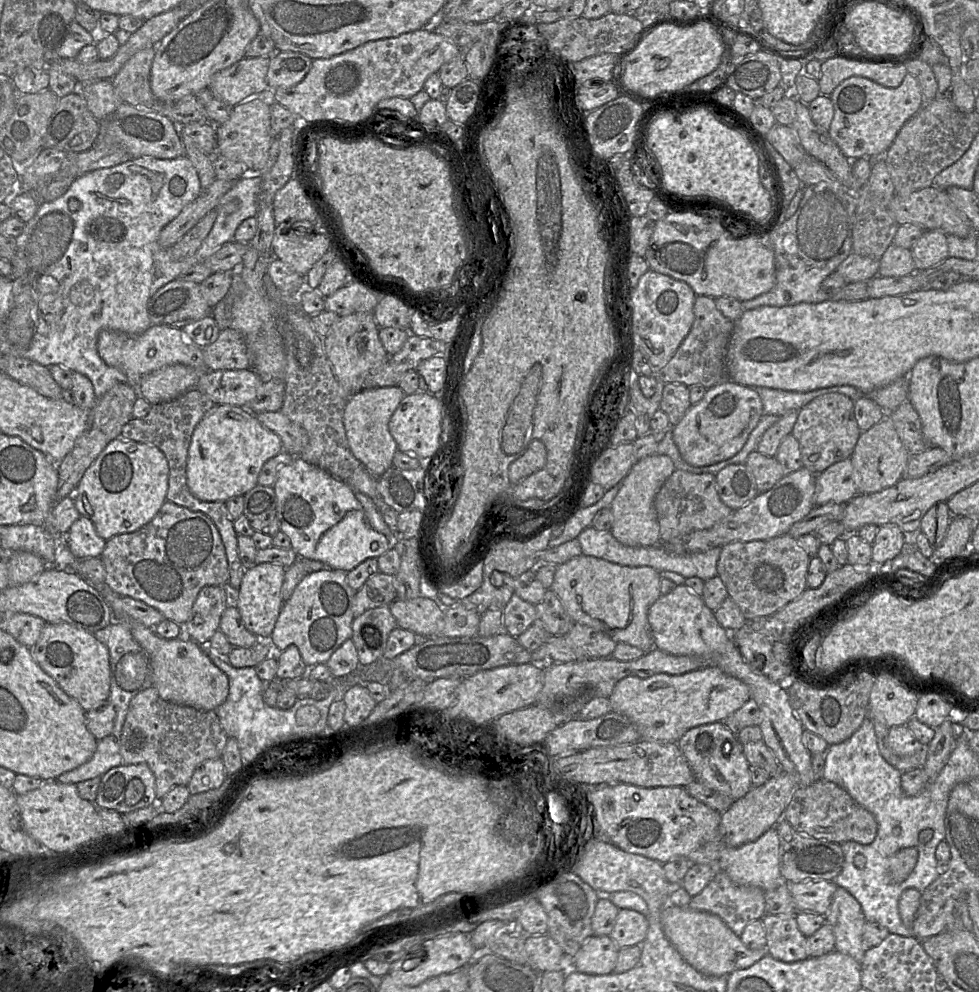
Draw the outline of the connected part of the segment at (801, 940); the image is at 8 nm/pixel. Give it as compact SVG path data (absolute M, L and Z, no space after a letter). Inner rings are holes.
M767 915L761 919L769 954L780 961L791 963L808 958L807 937L797 925L795 915Z

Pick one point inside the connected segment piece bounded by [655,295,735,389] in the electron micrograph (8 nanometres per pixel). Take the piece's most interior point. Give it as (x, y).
(701, 358)

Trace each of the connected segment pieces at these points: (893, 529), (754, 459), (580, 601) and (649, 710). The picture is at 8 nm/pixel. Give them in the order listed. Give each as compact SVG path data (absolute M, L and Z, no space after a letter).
M896 525L879 526L872 545L872 562L885 565L894 559L902 550L908 535Z
M758 451L749 454L745 464L752 472L758 493L770 490L785 475L776 457Z
M580 555L557 566L549 590L560 599L575 624L605 633L616 643L626 643L644 652L654 648L647 613L662 595L660 574L651 567L620 566L592 556Z
M706 665L682 675L656 674L646 679L629 676L620 680L609 697L611 711L627 717L637 728L641 739L677 742L689 729L722 722L751 699L750 688L714 665Z

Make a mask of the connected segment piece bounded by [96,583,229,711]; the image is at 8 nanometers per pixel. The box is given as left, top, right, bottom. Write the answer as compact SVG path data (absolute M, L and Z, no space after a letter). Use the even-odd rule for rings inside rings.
M104 583L97 585L113 611L115 622L126 625L136 642L148 653L151 666L153 687L160 697L168 702L193 707L202 711L214 711L223 704L229 693L229 680L227 675L211 661L204 647L188 637L180 636L176 639L165 639L130 617L122 609L122 597L113 592Z

